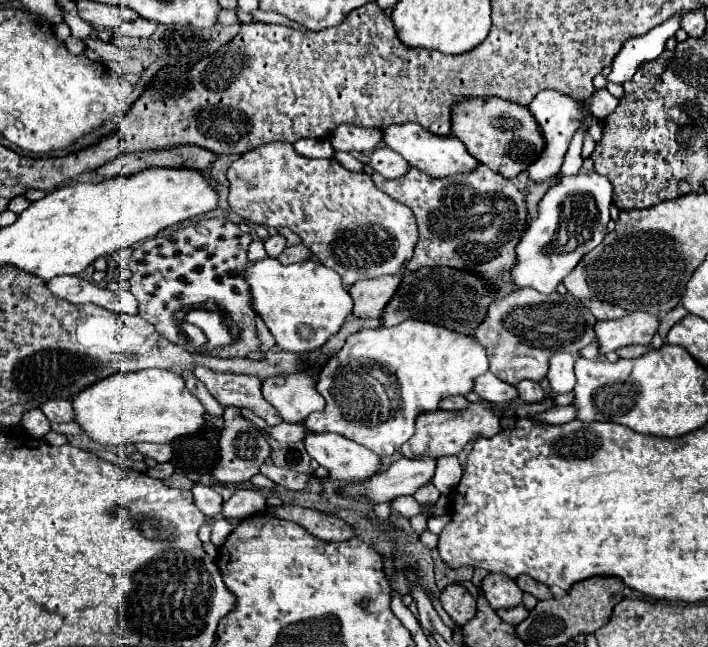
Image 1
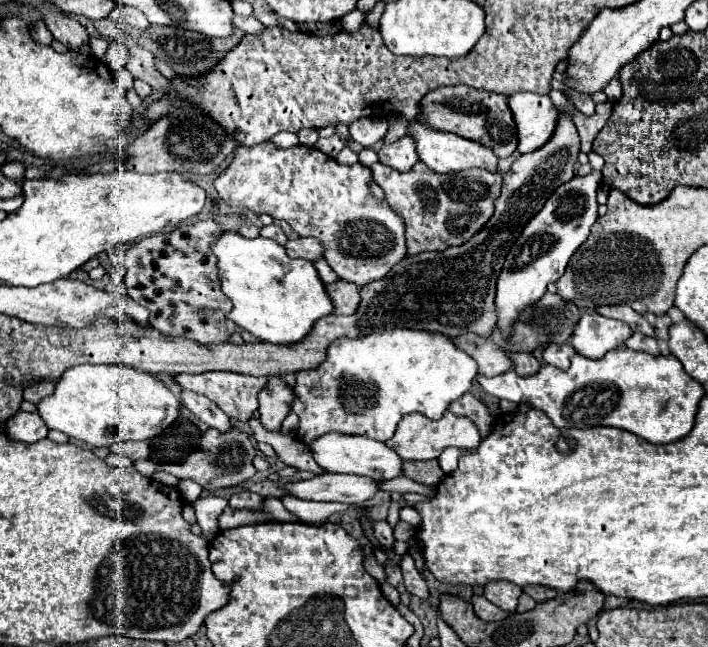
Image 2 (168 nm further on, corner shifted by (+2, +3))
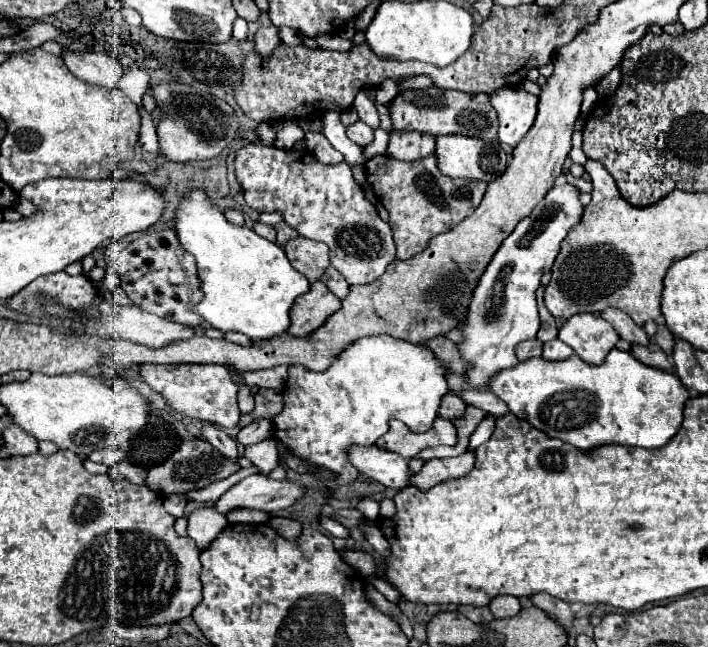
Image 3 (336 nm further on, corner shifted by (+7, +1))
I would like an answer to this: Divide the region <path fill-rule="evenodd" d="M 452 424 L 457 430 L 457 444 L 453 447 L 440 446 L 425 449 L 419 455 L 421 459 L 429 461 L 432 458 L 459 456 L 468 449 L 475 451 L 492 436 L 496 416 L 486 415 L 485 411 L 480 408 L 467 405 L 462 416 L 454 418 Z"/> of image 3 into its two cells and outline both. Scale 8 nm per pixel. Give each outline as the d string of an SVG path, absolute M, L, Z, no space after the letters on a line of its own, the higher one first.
M467 405L467 409L465 409L462 416L454 418L452 421L457 430L457 444L453 447L440 446L425 449L420 453L419 457L424 461L429 461L432 458L454 457L467 452L470 436L473 435L485 415L485 411L480 410L480 408Z
M491 414L485 415L485 418L482 422L480 422L479 426L477 426L477 429L473 432L473 435L470 436L468 449L475 451L475 449L480 447L481 444L487 442L489 437L492 436L494 432L495 425L496 416L492 416Z

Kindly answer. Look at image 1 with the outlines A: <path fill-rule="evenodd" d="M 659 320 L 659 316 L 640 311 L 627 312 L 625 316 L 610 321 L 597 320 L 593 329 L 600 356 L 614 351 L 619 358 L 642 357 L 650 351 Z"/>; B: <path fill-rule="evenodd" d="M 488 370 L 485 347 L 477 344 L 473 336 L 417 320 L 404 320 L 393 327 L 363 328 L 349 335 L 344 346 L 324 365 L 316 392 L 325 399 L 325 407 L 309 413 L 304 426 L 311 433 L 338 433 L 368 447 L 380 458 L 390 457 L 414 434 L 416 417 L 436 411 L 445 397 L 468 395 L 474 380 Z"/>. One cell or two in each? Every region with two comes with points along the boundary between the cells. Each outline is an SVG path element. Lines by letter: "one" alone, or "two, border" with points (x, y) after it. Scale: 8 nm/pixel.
A: two, border (649, 346), (647, 344), (627, 344), (614, 351)
B: one

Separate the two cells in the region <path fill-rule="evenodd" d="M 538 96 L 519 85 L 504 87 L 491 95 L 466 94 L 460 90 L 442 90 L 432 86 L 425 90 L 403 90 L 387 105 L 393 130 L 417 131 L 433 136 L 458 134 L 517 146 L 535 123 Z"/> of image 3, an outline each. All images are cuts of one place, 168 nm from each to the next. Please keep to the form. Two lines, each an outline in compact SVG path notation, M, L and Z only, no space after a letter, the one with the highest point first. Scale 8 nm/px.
M432 86L425 90L403 90L387 105L393 130L417 131L433 136L458 134L498 140L497 113L491 106L490 95L485 93L466 94L460 90L442 90Z
M519 85L504 87L490 95L491 106L498 119L498 141L510 147L517 146L535 123L538 96Z

